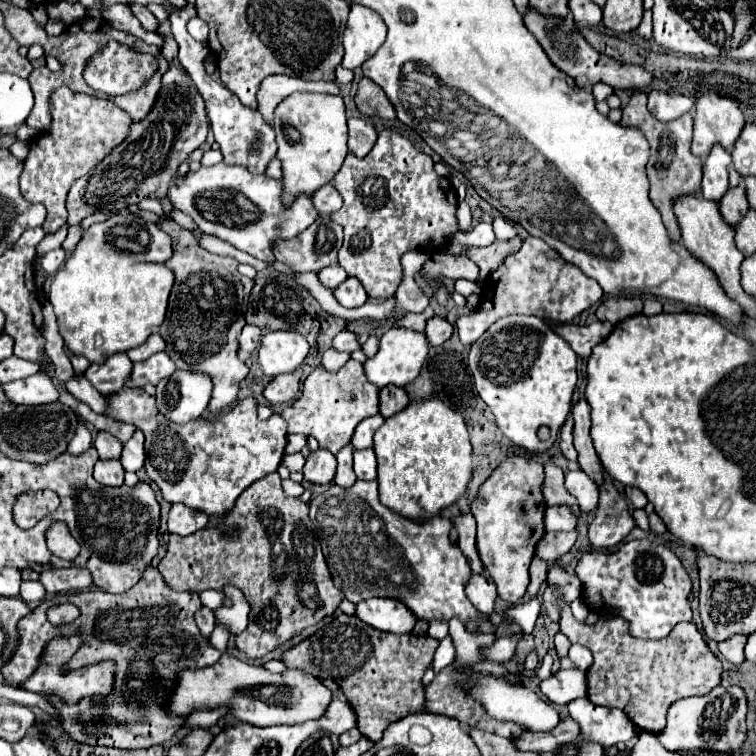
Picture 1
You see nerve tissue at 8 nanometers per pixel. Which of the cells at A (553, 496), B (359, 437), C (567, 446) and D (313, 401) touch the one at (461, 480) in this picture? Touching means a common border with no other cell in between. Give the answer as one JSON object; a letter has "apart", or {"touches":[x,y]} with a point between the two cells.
{"A":"apart","B":{"touches":[378,428]},"C":"apart","D":{"touches":[379,401]}}

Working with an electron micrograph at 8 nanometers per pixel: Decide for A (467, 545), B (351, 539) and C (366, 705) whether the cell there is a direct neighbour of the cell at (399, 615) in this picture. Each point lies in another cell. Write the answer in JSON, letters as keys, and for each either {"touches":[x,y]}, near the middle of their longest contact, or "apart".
{"A":"apart","B":{"touches":[394,599]},"C":{"touches":[379,629]}}

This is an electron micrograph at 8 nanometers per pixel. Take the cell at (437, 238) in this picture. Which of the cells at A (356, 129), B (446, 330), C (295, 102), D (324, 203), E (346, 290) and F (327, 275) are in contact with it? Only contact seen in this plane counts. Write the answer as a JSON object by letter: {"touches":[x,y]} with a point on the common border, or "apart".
{"A":{"touches":[369,151]},"B":"apart","C":{"touches":[340,166]},"D":{"touches":[339,194]},"E":{"touches":[360,283]},"F":{"touches":[343,269]}}

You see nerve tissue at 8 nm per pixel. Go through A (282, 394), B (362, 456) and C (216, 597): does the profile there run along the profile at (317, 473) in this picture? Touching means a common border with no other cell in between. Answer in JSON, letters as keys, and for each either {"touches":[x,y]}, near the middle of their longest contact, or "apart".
{"A":"apart","B":"apart","C":"apart"}

